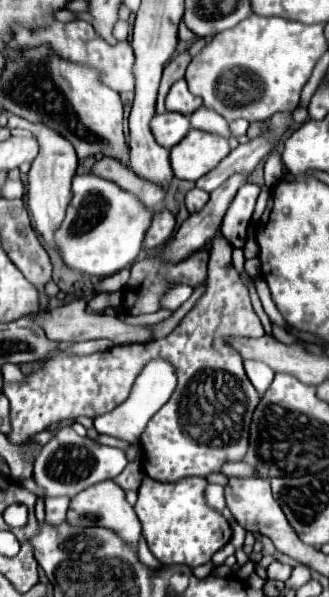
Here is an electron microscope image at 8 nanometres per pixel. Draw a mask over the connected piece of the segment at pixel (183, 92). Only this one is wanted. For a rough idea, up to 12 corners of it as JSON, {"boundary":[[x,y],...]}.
{"boundary":[[186,81],[172,85],[166,109],[182,115],[202,107],[202,99],[192,95]]}

